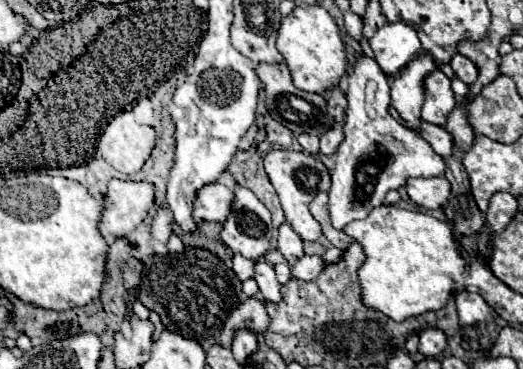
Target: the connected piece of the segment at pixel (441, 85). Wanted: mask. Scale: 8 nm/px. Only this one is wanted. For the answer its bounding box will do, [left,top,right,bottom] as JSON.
[422,70,456,126]

